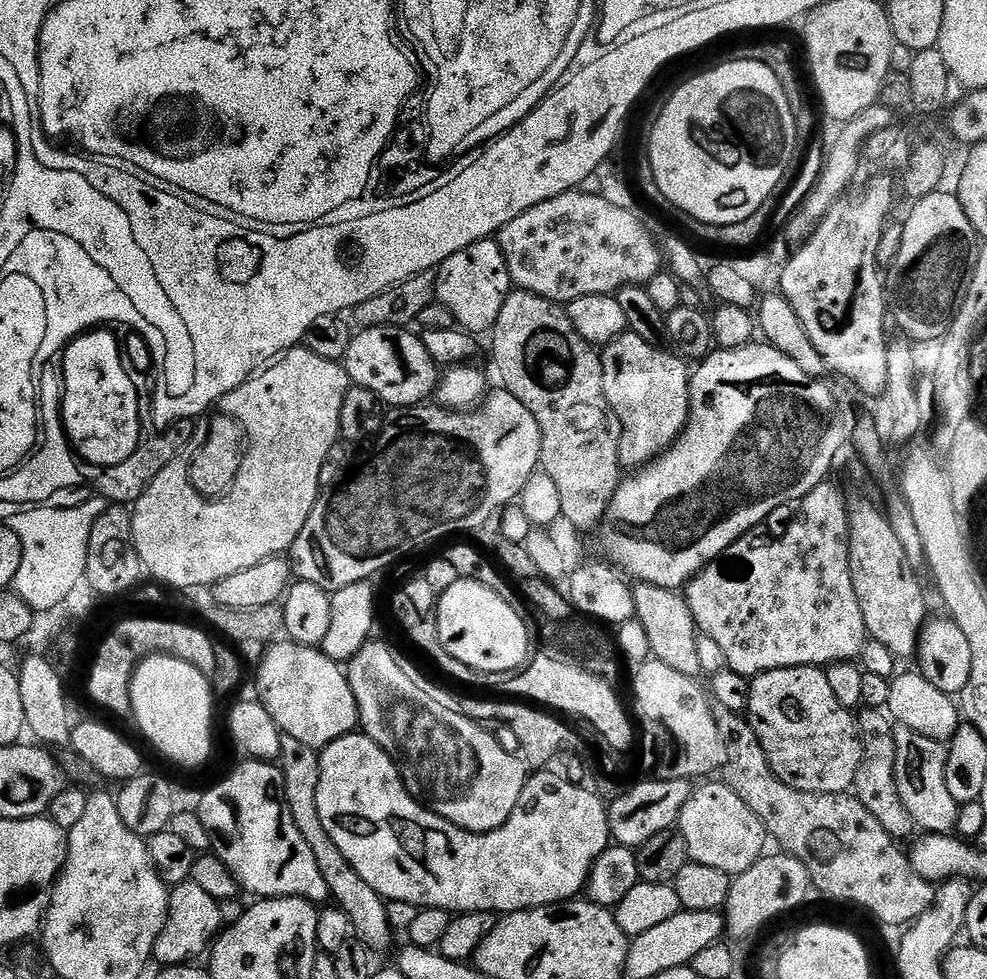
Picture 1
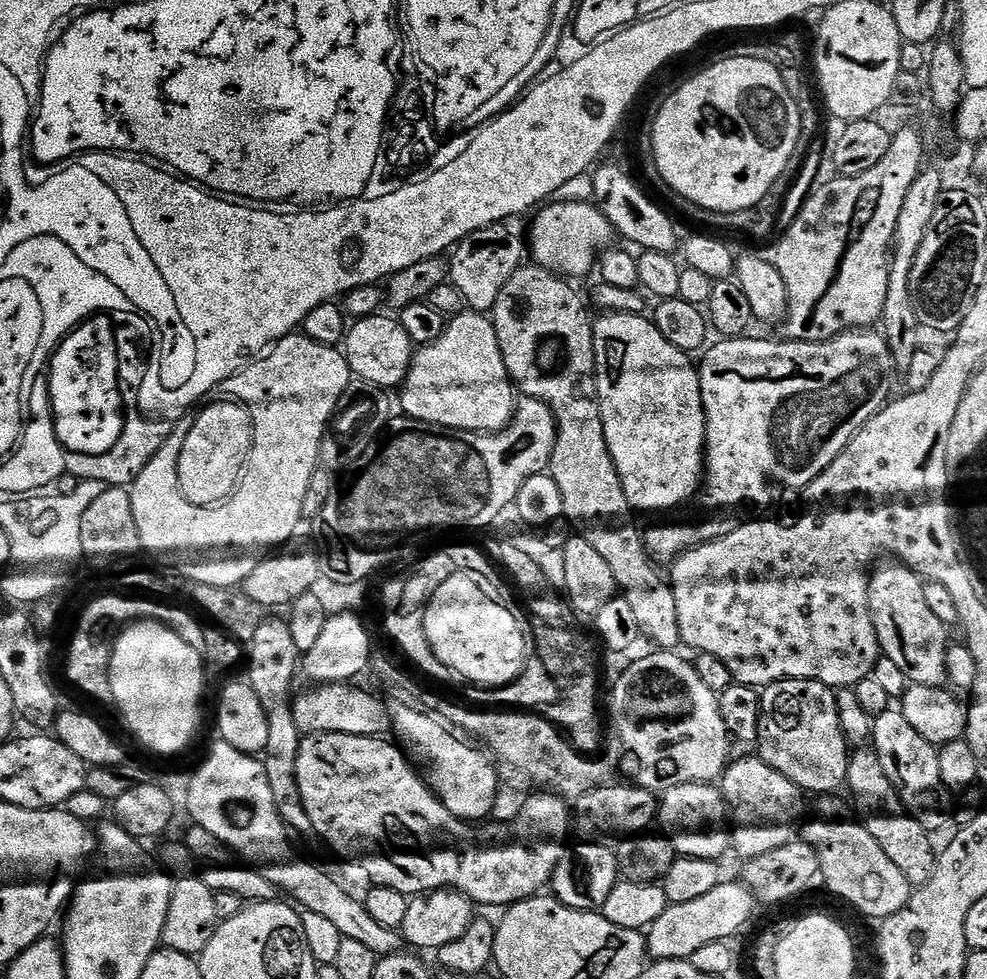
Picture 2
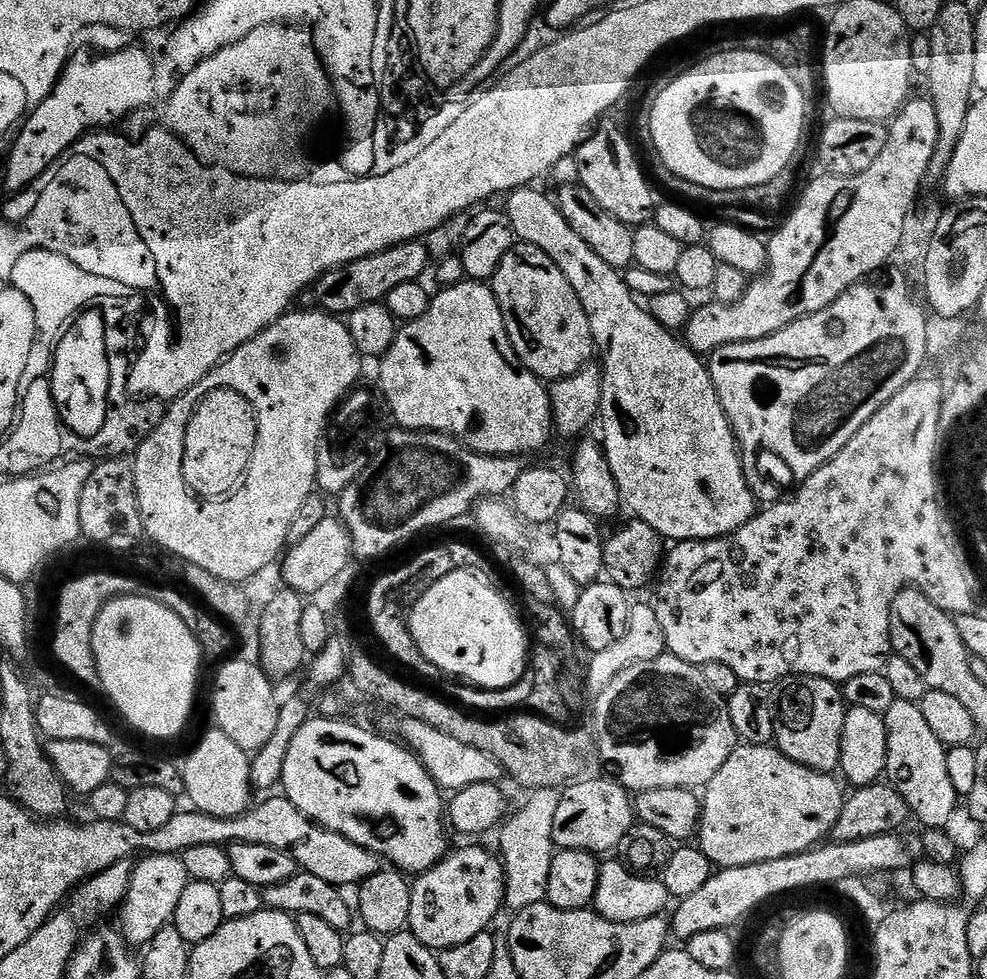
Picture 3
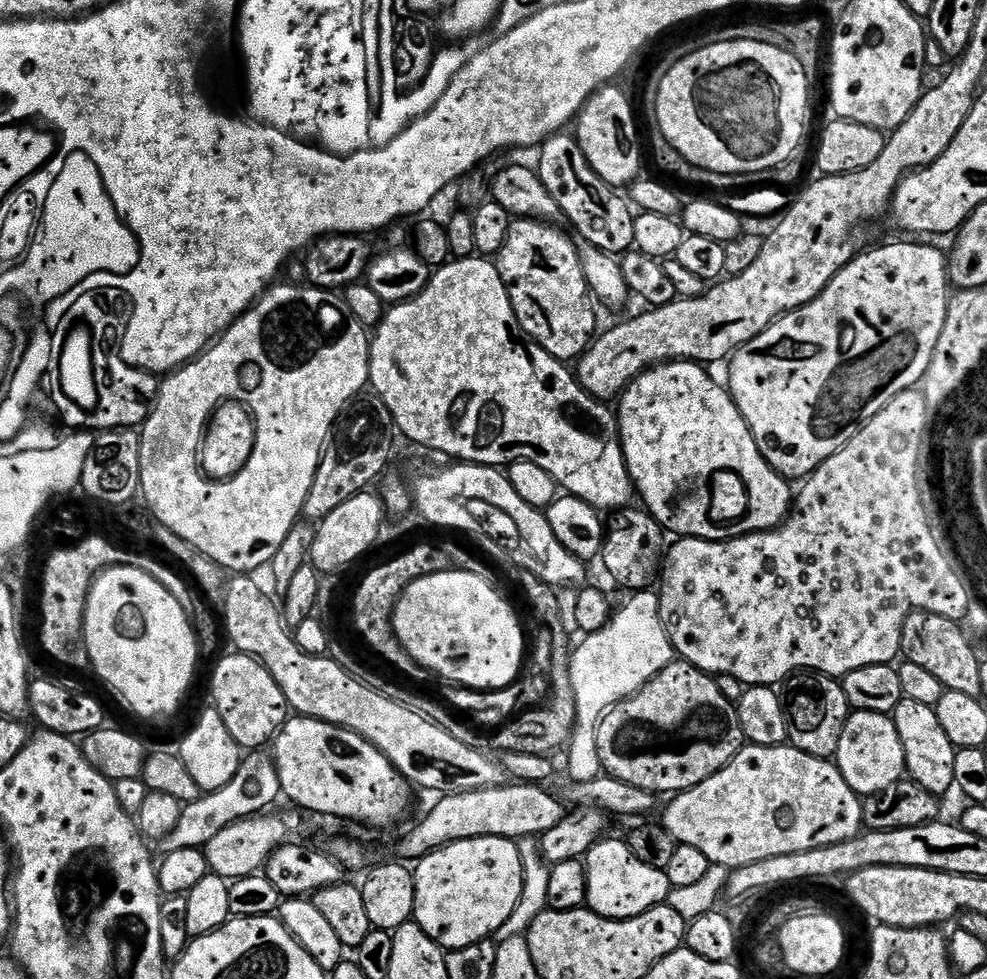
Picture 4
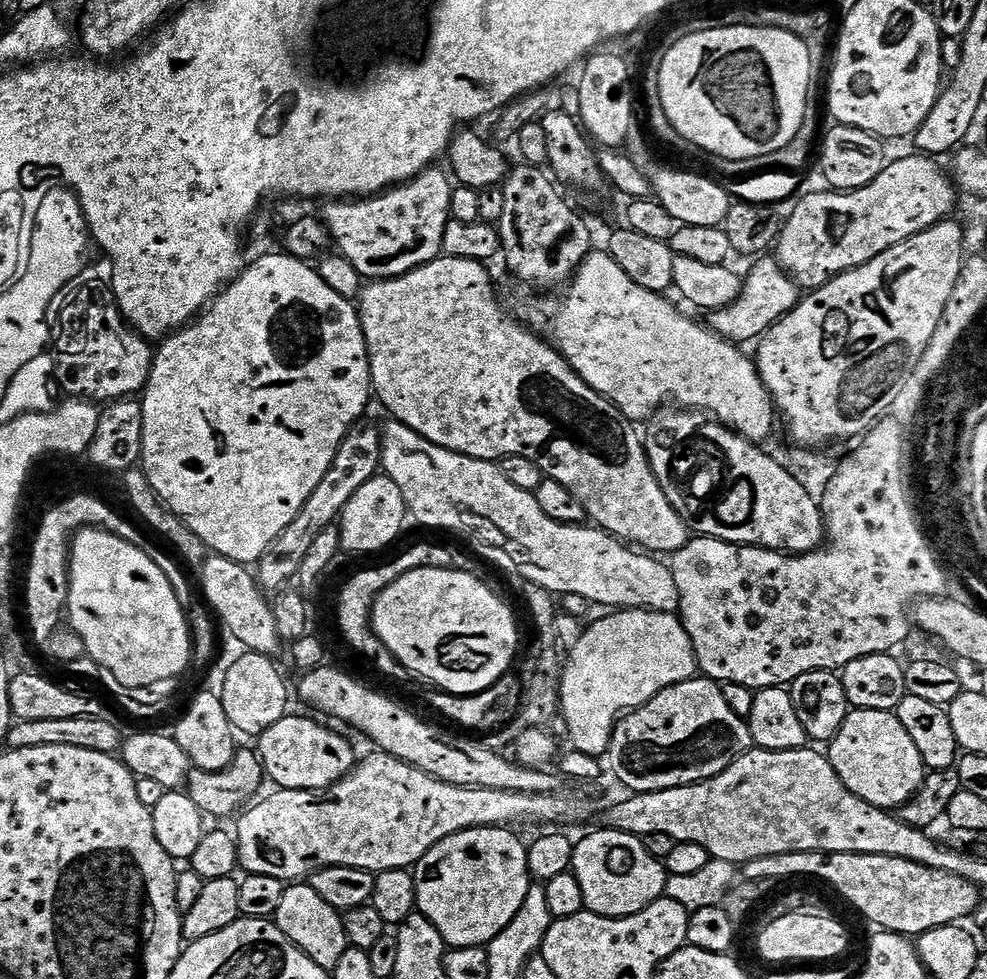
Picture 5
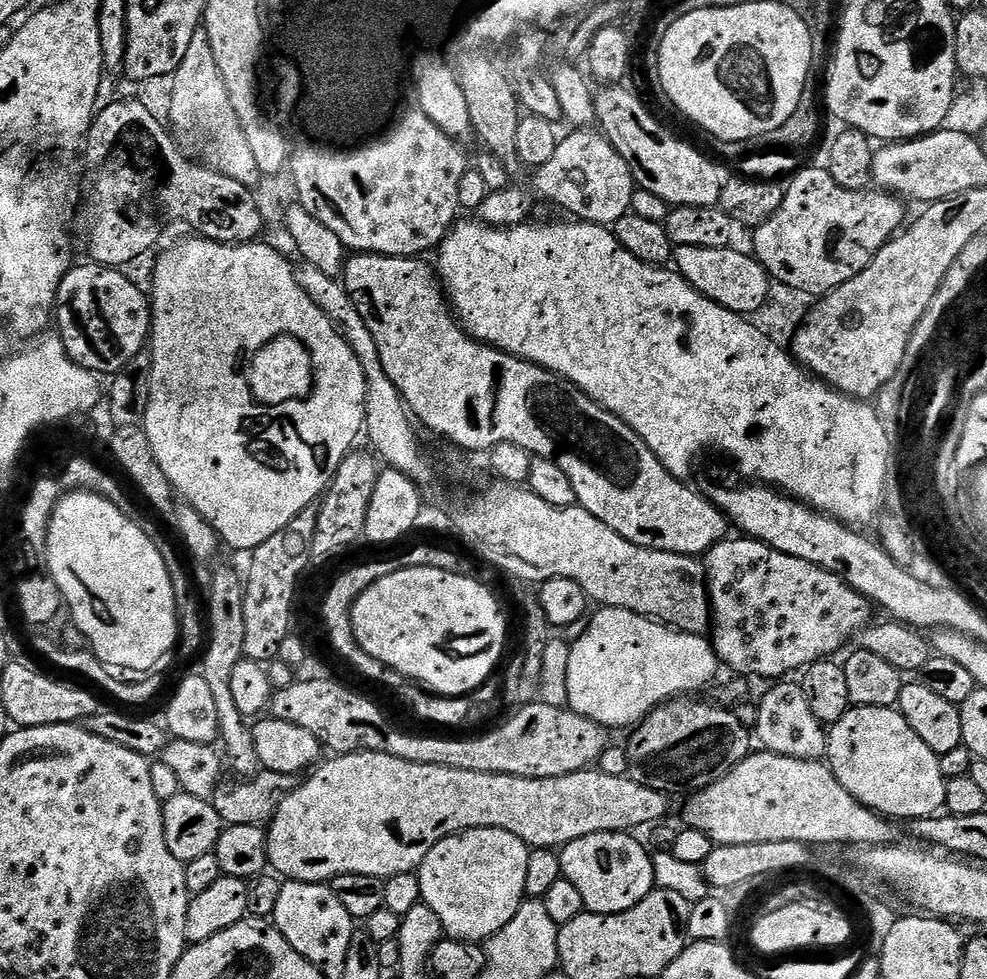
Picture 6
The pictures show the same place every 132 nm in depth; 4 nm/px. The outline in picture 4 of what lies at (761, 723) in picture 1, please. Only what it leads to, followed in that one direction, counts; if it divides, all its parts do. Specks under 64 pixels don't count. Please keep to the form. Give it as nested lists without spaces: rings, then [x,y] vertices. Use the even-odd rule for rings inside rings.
[[[796,674],[787,681],[788,696],[783,697],[788,717],[787,743],[811,756],[835,757],[838,738],[846,726],[850,709],[839,679],[819,674]]]

